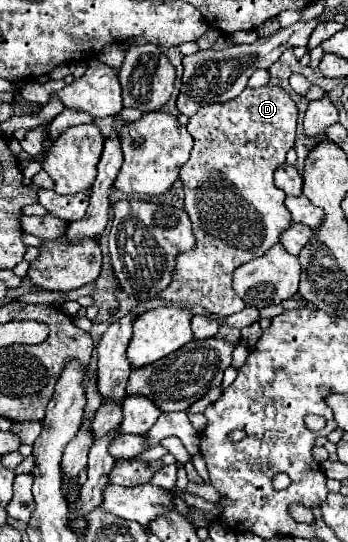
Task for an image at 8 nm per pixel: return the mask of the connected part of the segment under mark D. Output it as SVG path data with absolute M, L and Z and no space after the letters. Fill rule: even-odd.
M246 87L236 99L222 105L204 105L194 117L190 117L186 129L194 137L194 147L188 163L180 171L180 179L186 191L186 213L194 225L196 249L176 259L176 279L160 293L162 299L172 301L174 305L202 309L214 317L228 317L246 307L232 289L234 269L264 255L292 225L290 211L284 207L286 195L274 185L274 171L286 161L286 151L294 147L296 117L298 111L294 101L280 87Z

